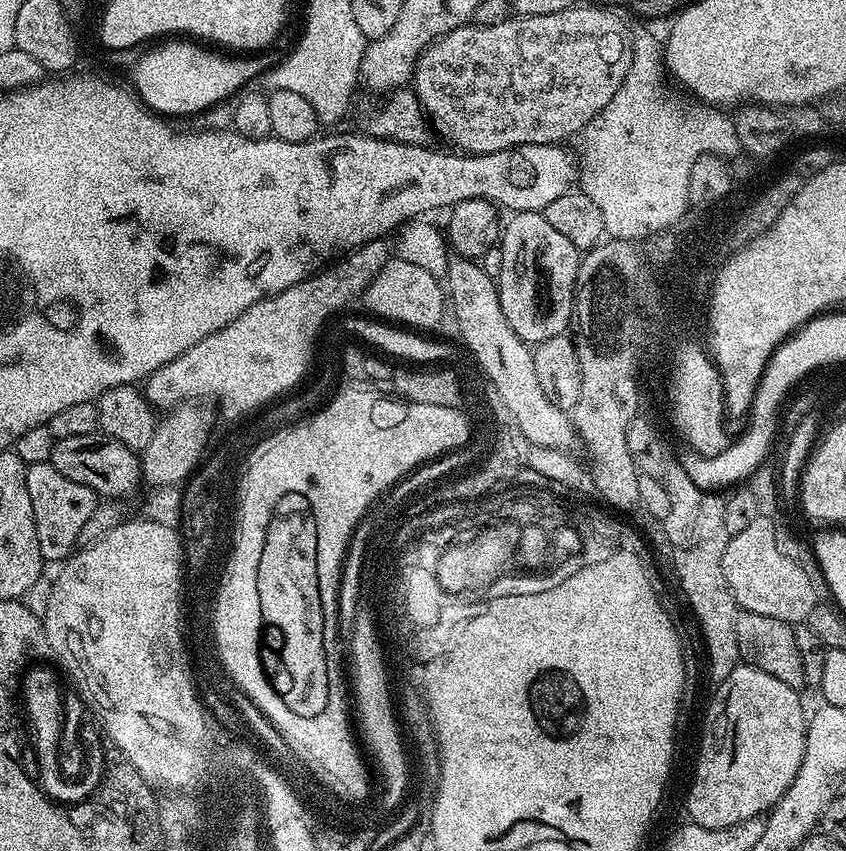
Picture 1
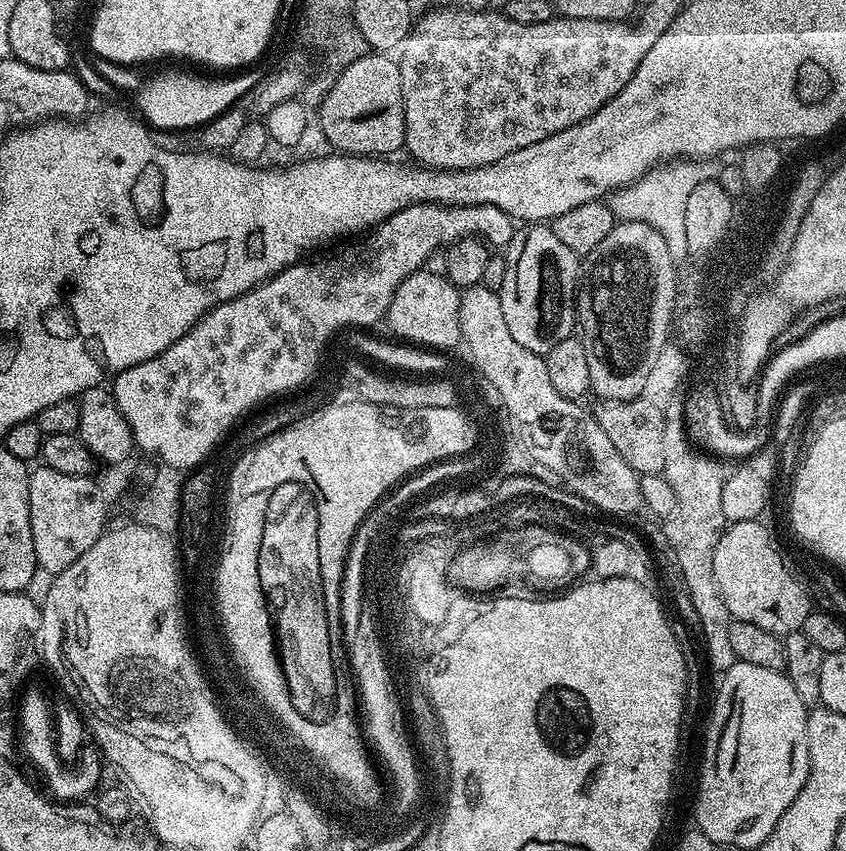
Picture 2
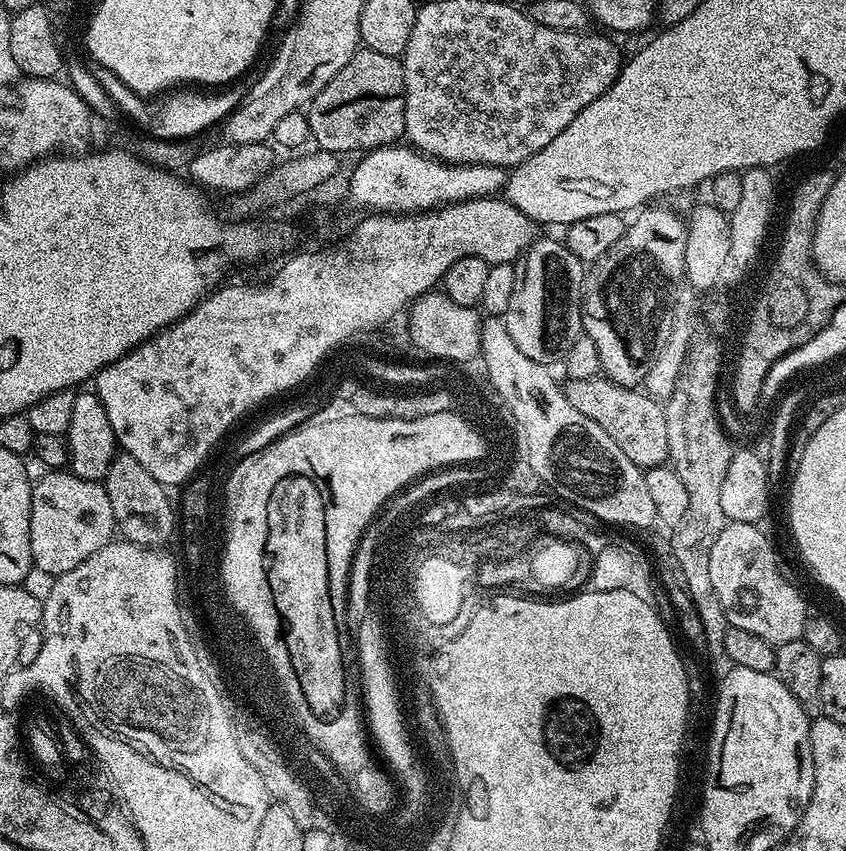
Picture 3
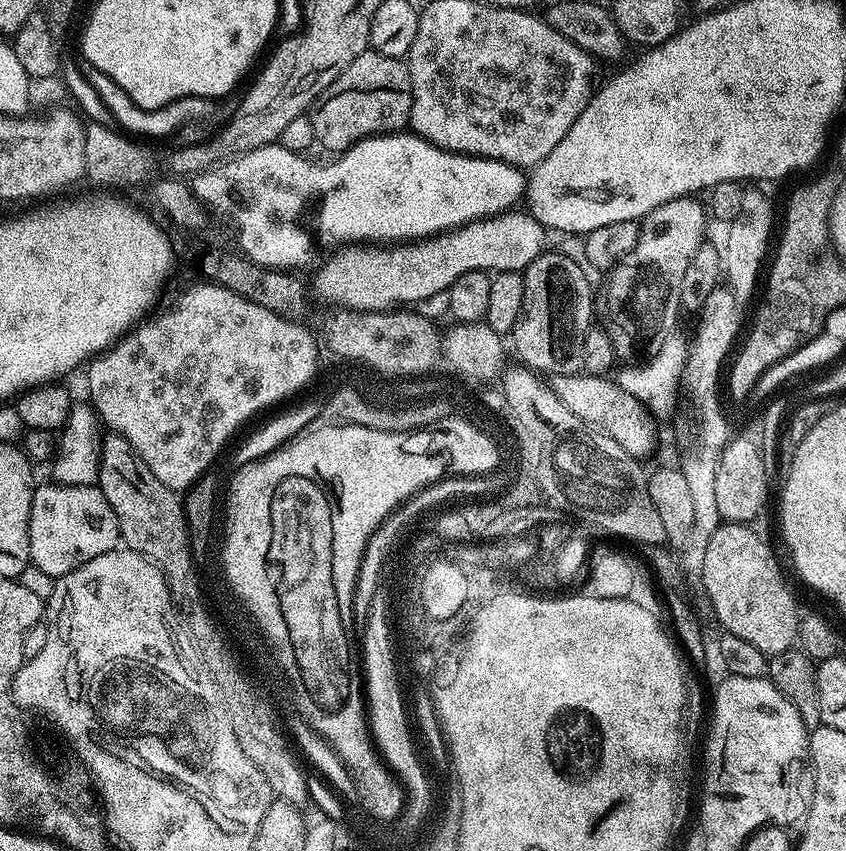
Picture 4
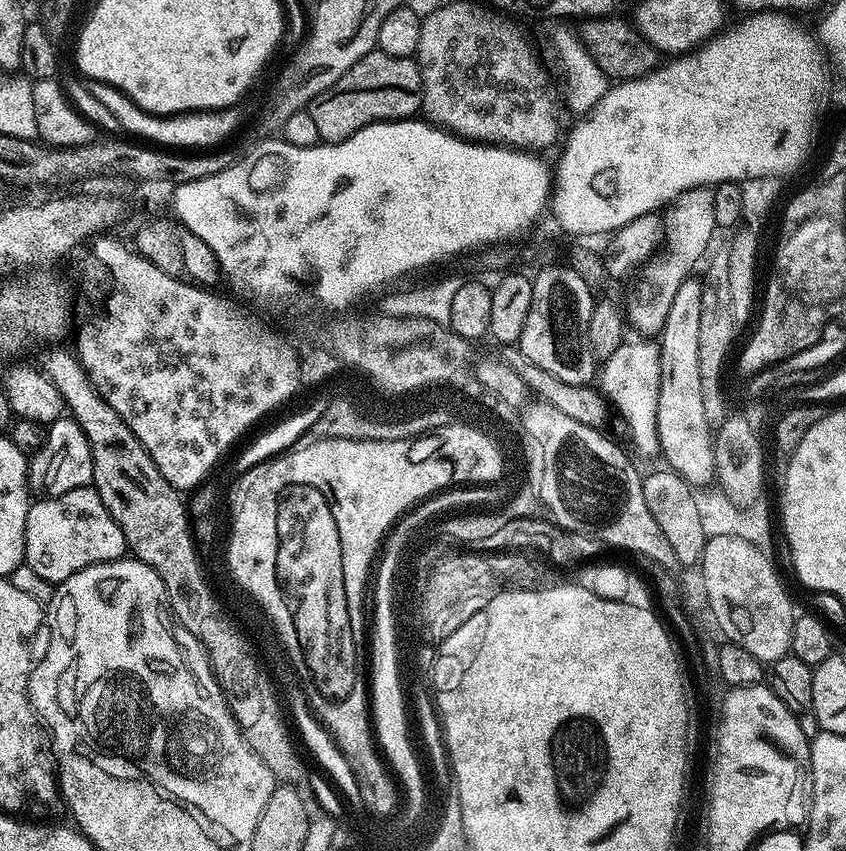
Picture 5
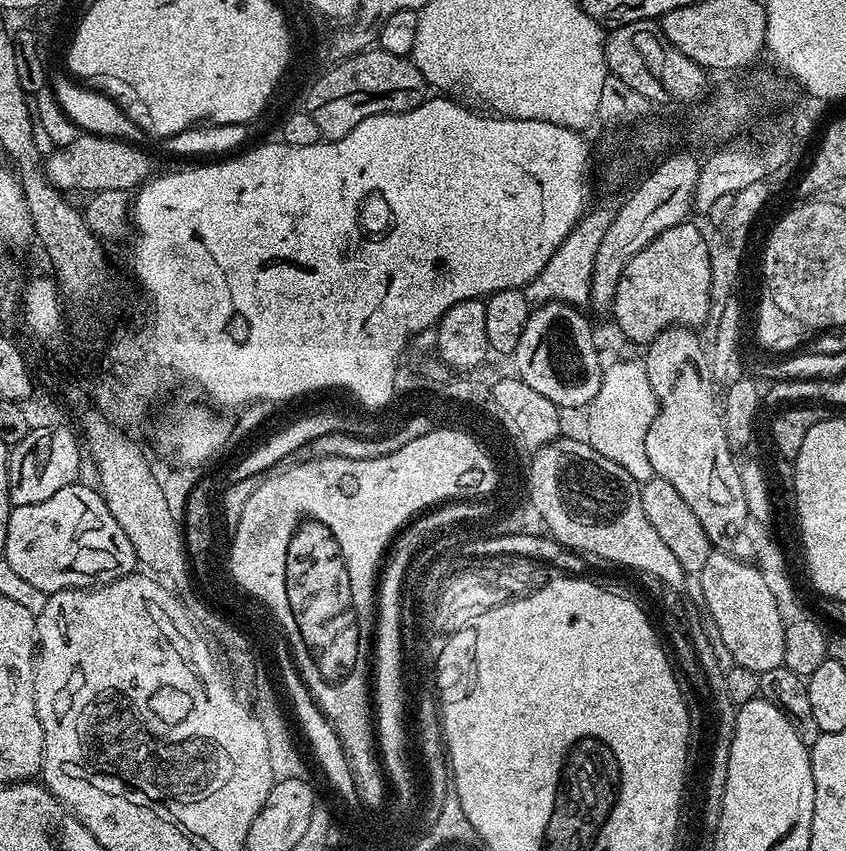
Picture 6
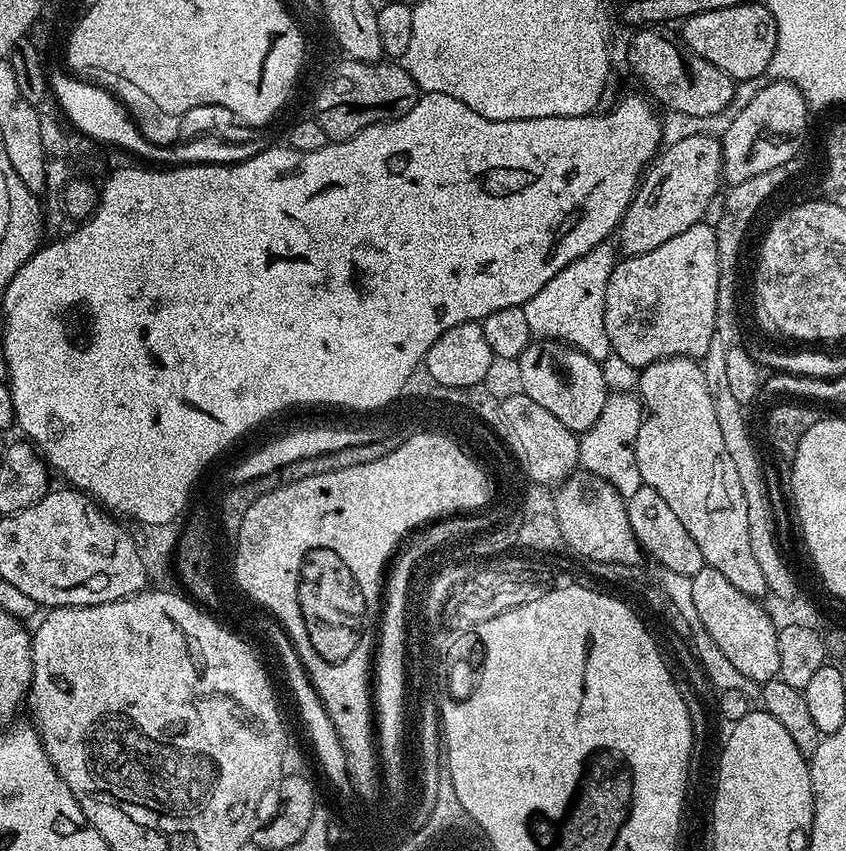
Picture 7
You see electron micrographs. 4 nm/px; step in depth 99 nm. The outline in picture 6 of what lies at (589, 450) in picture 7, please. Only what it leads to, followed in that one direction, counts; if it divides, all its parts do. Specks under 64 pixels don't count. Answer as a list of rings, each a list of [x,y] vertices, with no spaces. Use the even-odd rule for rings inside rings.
[[[639,359],[620,360],[617,364],[604,368],[604,377],[598,386],[598,394],[594,394],[588,403],[587,439],[591,441],[602,458],[616,462],[638,482],[652,479],[654,473],[650,460],[646,458],[646,434],[660,408],[656,401],[654,386],[650,386],[650,378],[646,378],[646,370]]]

